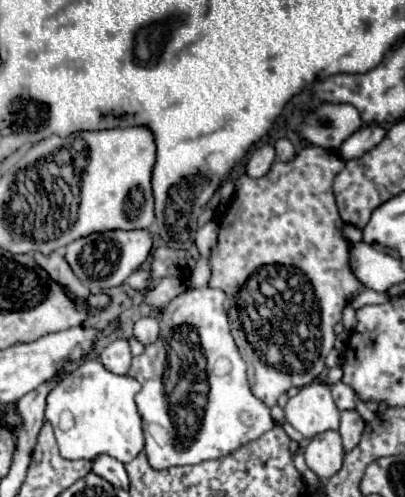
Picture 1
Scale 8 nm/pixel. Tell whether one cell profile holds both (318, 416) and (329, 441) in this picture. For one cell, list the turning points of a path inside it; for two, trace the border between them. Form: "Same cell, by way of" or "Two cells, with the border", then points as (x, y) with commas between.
Two cells, with the border (309, 441), (312, 440), (312, 438), (315, 438), (318, 434), (327, 432), (328, 430), (338, 431)

